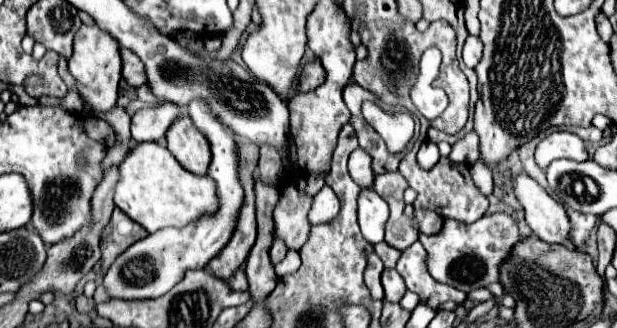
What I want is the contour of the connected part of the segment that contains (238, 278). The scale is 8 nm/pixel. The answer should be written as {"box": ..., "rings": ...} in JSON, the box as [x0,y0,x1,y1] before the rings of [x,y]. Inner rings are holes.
{"box":[228,268,248,292],"rings":[[[238,268],[238,270],[232,274],[232,278],[228,280],[228,284],[230,284],[234,290],[240,290],[240,292],[248,290],[248,280],[246,280],[244,270],[242,270],[242,268]]]}

